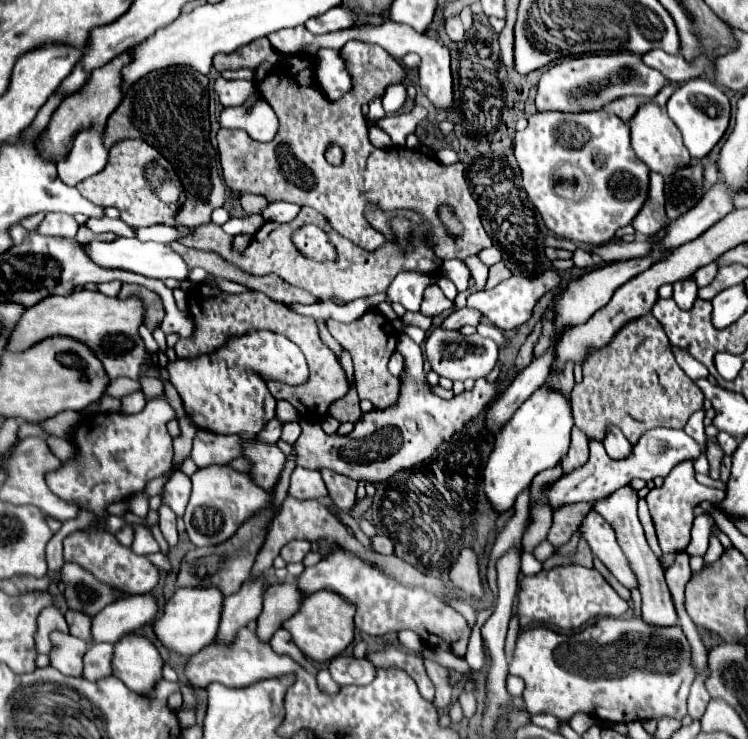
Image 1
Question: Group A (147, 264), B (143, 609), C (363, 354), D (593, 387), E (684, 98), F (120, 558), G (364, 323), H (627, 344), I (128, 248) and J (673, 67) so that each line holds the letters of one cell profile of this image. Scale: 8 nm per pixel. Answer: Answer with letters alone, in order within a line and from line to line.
A I
B
C G
D H
E
F
J

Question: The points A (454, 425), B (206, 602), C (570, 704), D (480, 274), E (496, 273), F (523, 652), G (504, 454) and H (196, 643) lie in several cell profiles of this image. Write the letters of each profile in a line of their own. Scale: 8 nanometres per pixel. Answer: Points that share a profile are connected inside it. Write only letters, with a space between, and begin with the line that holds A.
A
B H
C F
D
E
G

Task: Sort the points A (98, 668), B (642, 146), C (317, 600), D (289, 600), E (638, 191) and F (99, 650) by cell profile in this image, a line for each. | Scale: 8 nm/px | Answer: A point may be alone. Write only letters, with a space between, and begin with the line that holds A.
A F
B
C
D
E

